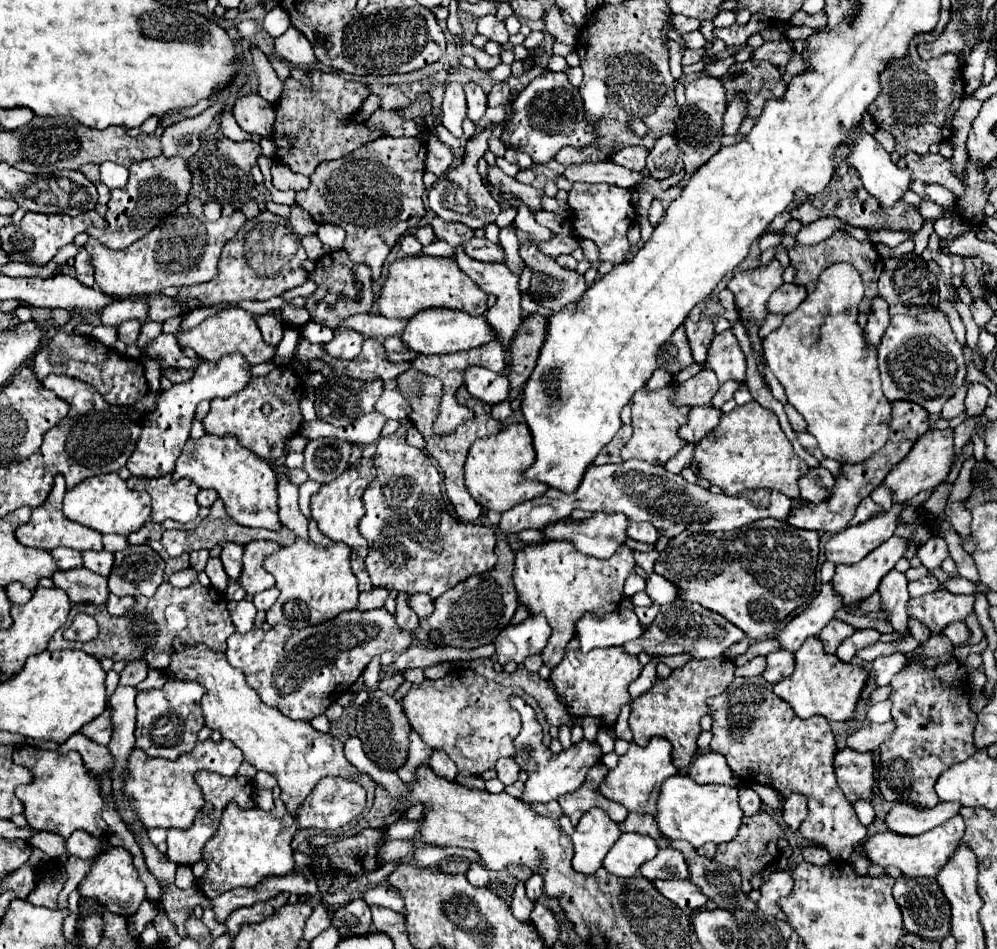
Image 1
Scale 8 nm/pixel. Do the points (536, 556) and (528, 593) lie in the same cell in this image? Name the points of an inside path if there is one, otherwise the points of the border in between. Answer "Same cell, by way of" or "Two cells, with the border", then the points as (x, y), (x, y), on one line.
Same cell, by way of (536, 575)

